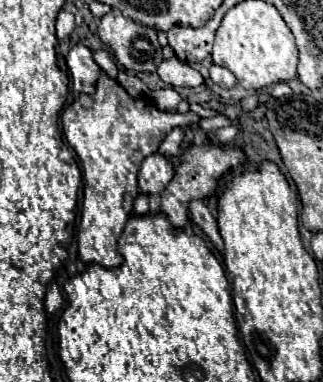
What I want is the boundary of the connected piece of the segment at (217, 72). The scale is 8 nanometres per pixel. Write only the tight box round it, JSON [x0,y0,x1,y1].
[210,65,236,89]

